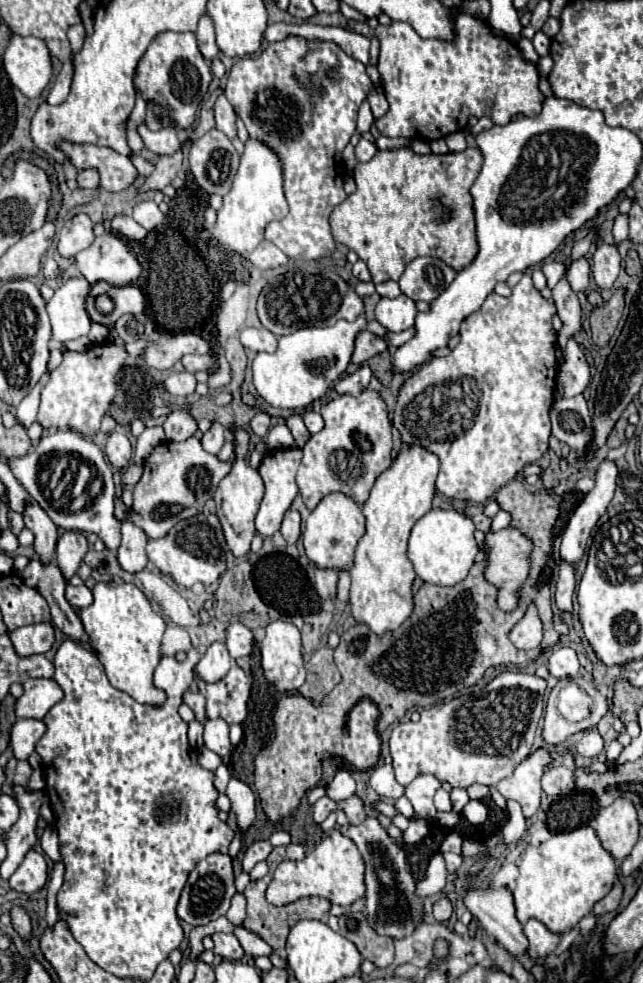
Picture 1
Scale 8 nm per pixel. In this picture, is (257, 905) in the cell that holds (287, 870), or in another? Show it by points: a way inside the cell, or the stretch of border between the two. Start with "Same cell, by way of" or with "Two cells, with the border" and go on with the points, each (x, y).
Two cells, with the border (270, 881), (265, 896), (272, 905), (284, 906), (303, 900), (303, 898), (314, 897), (328, 899), (331, 904)

